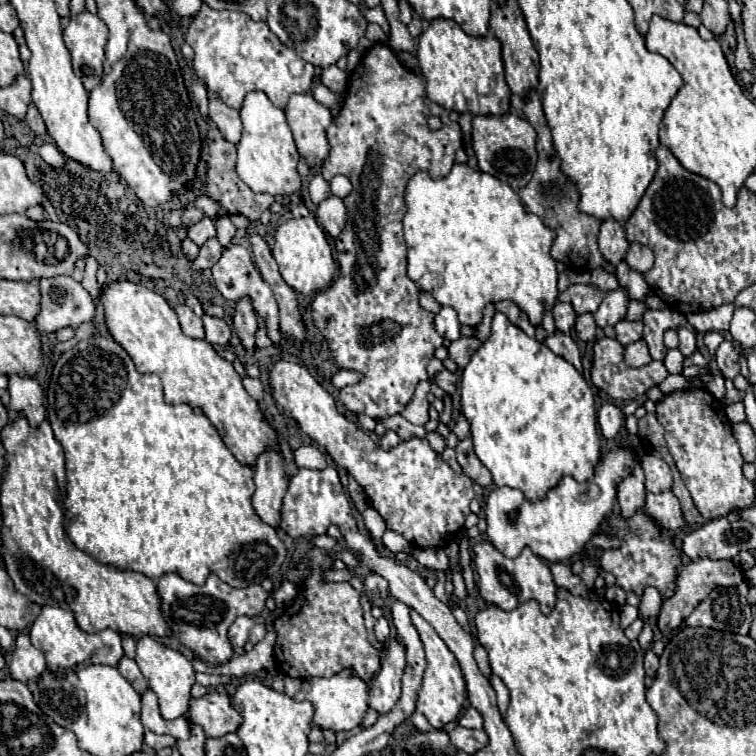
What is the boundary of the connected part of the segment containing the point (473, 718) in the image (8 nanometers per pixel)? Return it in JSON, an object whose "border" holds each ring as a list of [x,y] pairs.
{"border":[[[469,707],[469,711],[465,713],[465,717],[459,721],[459,725],[463,727],[469,727],[469,729],[481,729],[483,727],[483,719],[481,719],[481,713],[473,707]]]}

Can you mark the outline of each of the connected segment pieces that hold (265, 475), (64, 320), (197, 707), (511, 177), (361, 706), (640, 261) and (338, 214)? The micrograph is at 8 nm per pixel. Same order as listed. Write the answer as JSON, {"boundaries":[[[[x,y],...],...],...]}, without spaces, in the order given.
{"boundaries":[[[[267,451],[259,455],[255,465],[257,489],[253,493],[253,509],[255,515],[273,529],[277,529],[281,523],[281,505],[287,483],[289,481],[285,479],[283,455],[279,451]]],[[[73,277],[41,279],[41,313],[37,315],[37,329],[55,333],[61,327],[79,327],[85,321],[93,321],[95,301],[85,287]]],[[[207,693],[189,703],[189,719],[203,727],[207,737],[221,737],[237,731],[241,725],[241,713],[233,707],[231,697],[225,693]]],[[[493,115],[493,117],[473,117],[473,149],[479,169],[511,185],[515,191],[525,187],[535,171],[537,151],[535,151],[535,129],[517,115]]],[[[343,671],[339,675],[333,675],[329,679],[323,677],[311,677],[303,681],[301,691],[297,693],[297,701],[311,701],[315,707],[313,723],[321,729],[333,729],[333,731],[349,731],[357,725],[361,725],[365,711],[367,711],[367,683],[359,677],[351,675],[349,671]]],[[[631,243],[629,251],[627,251],[627,257],[625,257],[625,263],[639,271],[639,273],[645,273],[653,267],[653,253],[649,247],[645,245],[639,245],[639,243]]],[[[335,195],[323,199],[317,205],[315,217],[331,237],[337,237],[341,233],[343,225],[345,225],[345,219],[347,219],[347,211],[345,211],[343,199],[335,197]]]]}

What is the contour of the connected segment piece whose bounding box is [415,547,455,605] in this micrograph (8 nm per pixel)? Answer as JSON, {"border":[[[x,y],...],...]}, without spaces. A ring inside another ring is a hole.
{"border":[[[415,549],[415,557],[419,559],[419,563],[423,563],[425,567],[429,567],[429,569],[435,569],[435,571],[443,571],[446,575],[446,579],[448,580],[448,584],[445,584],[446,594],[449,598],[449,602],[451,605],[455,605],[455,603],[451,600],[451,594],[454,590],[452,583],[452,574],[449,569],[449,557],[447,557],[447,553],[443,551],[443,549]]]}

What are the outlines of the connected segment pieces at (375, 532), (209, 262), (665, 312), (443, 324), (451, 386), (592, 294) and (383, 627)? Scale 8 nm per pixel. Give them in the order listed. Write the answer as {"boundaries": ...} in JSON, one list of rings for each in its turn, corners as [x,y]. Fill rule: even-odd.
{"boundaries":[[[[369,507],[365,513],[361,513],[361,521],[363,521],[367,533],[377,541],[377,551],[383,551],[385,547],[383,547],[381,537],[383,537],[383,533],[385,533],[385,525],[383,525],[383,519],[379,517],[379,513]]],[[[213,237],[213,239],[209,239],[203,247],[201,247],[201,253],[199,253],[199,257],[193,261],[193,271],[205,271],[205,269],[211,269],[217,261],[219,261],[219,257],[221,257],[221,253],[223,253],[223,247],[221,247],[221,243]]],[[[649,309],[643,315],[643,323],[645,323],[645,341],[649,345],[649,353],[655,361],[663,361],[667,355],[667,347],[663,345],[663,333],[667,329],[679,329],[687,323],[685,315],[681,315],[679,311],[671,311],[671,309],[661,309],[661,311],[653,311]]],[[[443,307],[437,315],[435,315],[435,327],[437,331],[449,339],[449,341],[457,341],[459,335],[459,321],[457,321],[457,313],[451,307]]],[[[441,369],[439,373],[435,373],[435,377],[433,377],[433,381],[445,391],[445,393],[449,393],[449,395],[453,395],[455,391],[457,391],[457,381],[459,381],[459,375],[457,373],[451,373],[451,371],[447,371],[447,369]]],[[[572,284],[567,291],[559,293],[559,301],[571,303],[577,314],[594,313],[607,291],[601,291],[593,285]]],[[[379,617],[377,623],[375,623],[375,637],[377,637],[377,641],[385,643],[389,639],[389,633],[391,633],[391,629],[389,629],[387,619],[385,617]]]]}

